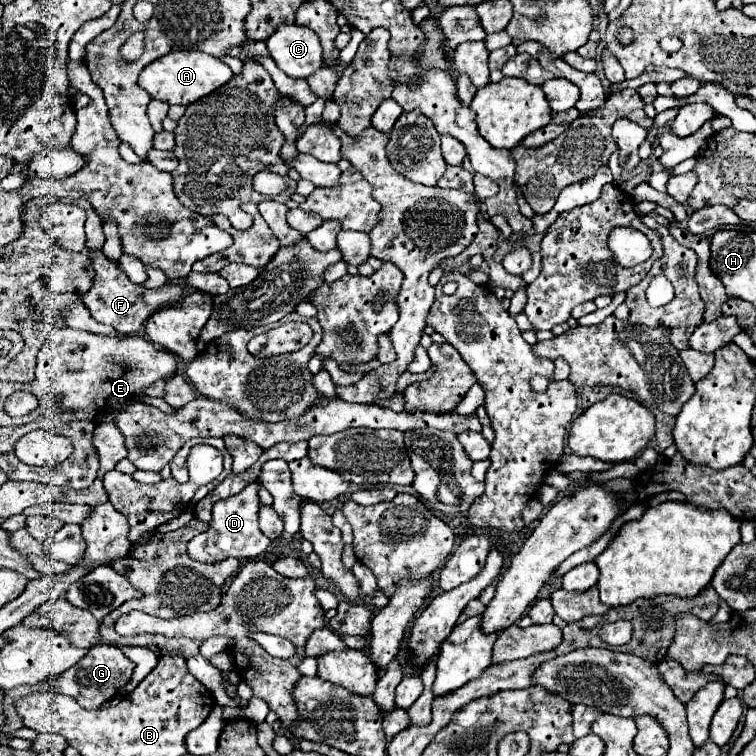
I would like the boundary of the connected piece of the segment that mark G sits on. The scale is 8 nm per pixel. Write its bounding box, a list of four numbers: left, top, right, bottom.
[46,645,134,709]

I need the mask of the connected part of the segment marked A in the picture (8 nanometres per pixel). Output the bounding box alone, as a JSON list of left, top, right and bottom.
[138,51,232,105]

